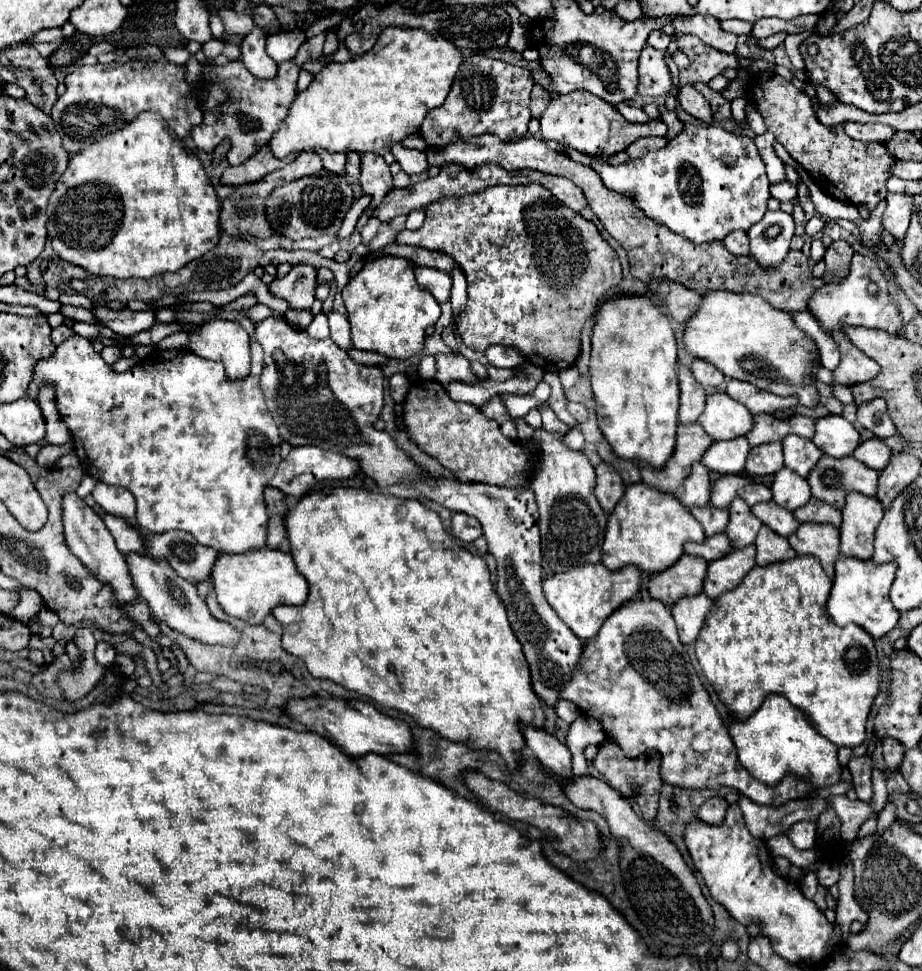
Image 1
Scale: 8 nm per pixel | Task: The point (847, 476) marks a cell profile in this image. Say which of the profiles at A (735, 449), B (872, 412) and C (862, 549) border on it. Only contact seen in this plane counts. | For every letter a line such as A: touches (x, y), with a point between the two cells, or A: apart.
A: apart
B: apart
C: touches (855, 491)

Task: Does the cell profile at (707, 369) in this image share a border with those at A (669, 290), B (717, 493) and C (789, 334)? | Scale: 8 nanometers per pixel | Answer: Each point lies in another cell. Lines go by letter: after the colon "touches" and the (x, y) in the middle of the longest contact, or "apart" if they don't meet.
A: apart
B: apart
C: touches (713, 365)

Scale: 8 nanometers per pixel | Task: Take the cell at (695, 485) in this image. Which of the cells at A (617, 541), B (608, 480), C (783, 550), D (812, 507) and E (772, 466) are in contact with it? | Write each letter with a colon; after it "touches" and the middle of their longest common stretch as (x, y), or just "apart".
A: touches (681, 502)
B: apart
C: apart
D: apart
E: apart

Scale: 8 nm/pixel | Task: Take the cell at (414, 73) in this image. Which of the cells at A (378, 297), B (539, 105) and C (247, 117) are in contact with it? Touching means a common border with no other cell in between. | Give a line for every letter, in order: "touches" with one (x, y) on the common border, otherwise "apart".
A: apart
B: apart
C: touches (283, 119)

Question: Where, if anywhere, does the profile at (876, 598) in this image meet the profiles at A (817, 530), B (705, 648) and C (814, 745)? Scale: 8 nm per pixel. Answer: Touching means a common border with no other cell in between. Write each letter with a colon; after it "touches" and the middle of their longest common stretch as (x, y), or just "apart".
A: touches (834, 565)
B: touches (849, 622)
C: apart

